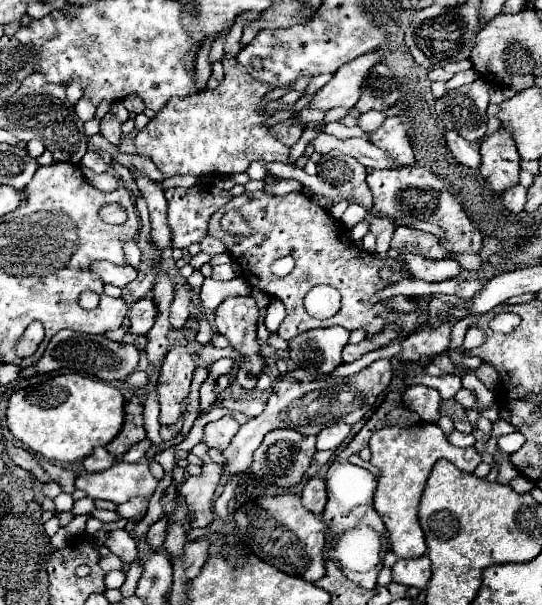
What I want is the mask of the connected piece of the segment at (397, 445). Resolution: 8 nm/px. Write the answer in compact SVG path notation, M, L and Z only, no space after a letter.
M422 421L406 429L400 427L380 429L370 437L368 445L372 451L370 463L378 467L382 473L374 493L374 509L388 529L392 551L398 557L420 557L426 553L426 541L424 541L424 531L418 523L418 507L432 465L438 459L448 459L460 471L472 473L482 459L474 447L468 449L452 447L438 425L422 423Z

